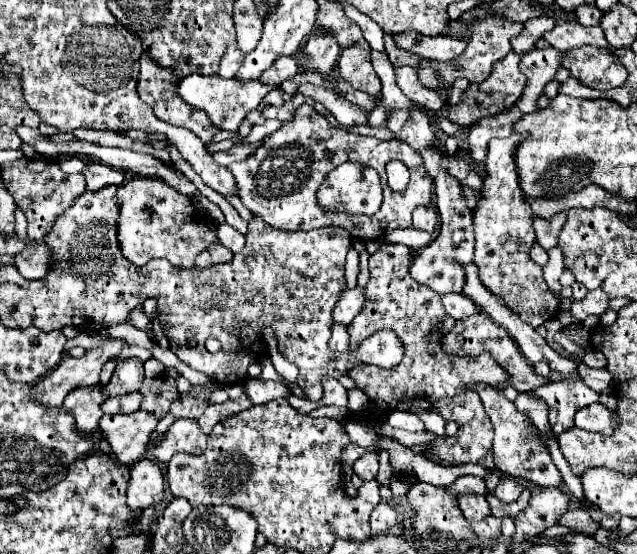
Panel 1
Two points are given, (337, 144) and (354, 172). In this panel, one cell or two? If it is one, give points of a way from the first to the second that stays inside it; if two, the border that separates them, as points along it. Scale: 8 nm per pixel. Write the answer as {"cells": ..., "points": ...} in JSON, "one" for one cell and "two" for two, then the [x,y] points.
{"cells":"two","points":[[326,178],[328,173],[332,172],[332,169],[351,161],[372,167],[373,170],[378,172],[381,181]]}

